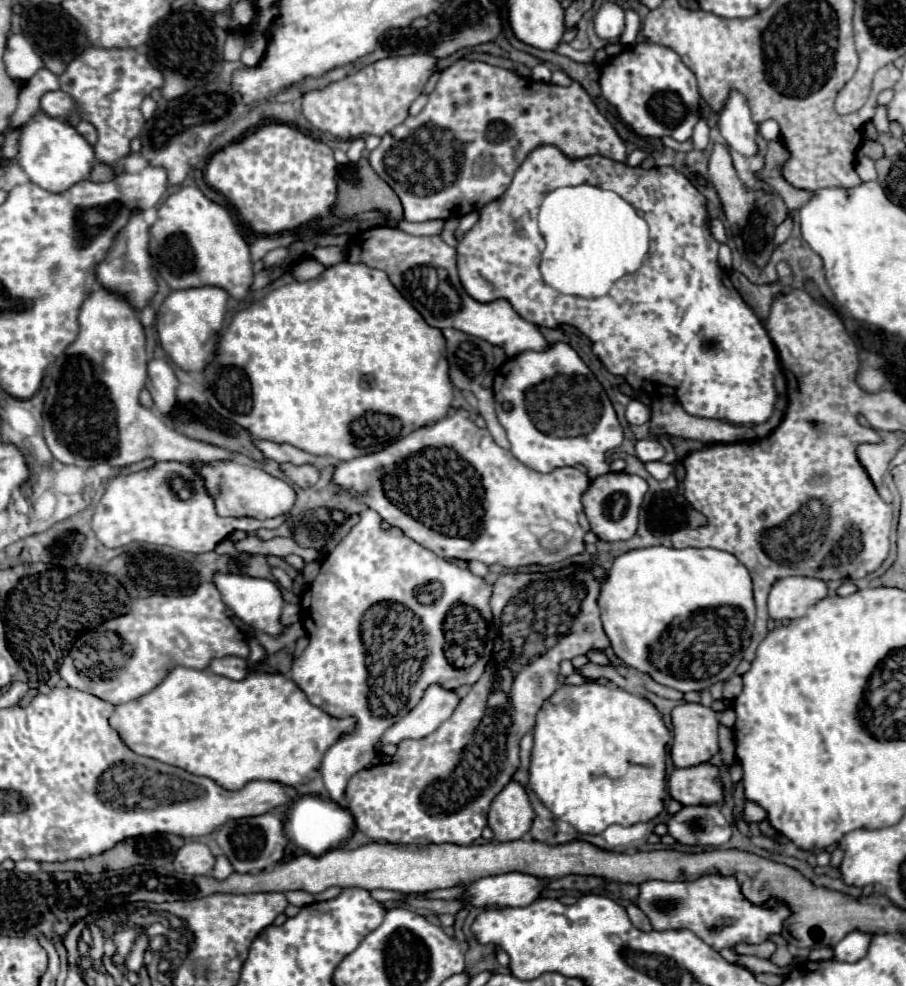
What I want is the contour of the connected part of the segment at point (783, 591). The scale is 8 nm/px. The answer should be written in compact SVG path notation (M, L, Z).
M788 576L778 580L768 596L768 612L774 620L792 620L806 616L814 602L828 596L830 588L824 580L806 576Z

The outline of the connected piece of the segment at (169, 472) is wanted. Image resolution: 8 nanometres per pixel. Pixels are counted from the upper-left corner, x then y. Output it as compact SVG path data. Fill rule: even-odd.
M156 462L150 468L144 468L134 474L118 474L108 480L106 492L100 498L92 528L98 536L98 540L106 548L118 548L130 542L150 542L150 544L164 544L172 546L182 552L202 554L216 548L218 542L222 542L232 530L244 530L252 532L258 528L276 528L280 526L288 516L276 516L268 520L256 520L256 518L222 518L216 514L214 498L208 494L202 476L198 474L196 466L184 464L184 462ZM178 474L180 478L188 480L192 486L192 496L188 500L180 500L170 480Z

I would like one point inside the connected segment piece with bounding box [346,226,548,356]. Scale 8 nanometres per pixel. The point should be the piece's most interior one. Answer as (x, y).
(423, 268)

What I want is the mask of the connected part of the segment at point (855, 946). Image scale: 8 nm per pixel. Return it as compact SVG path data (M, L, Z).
M854 930L834 946L834 958L840 962L858 962L866 956L872 934Z

